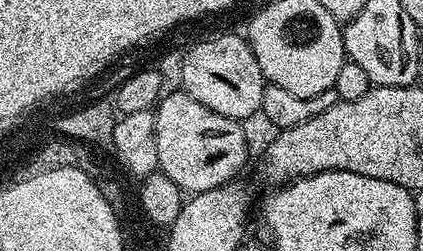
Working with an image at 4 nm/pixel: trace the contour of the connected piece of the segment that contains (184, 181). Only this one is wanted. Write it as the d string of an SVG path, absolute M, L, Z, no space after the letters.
M184 92L166 93L155 107L155 144L157 165L182 190L190 195L232 183L245 166L249 142L236 118L224 118L199 104Z

